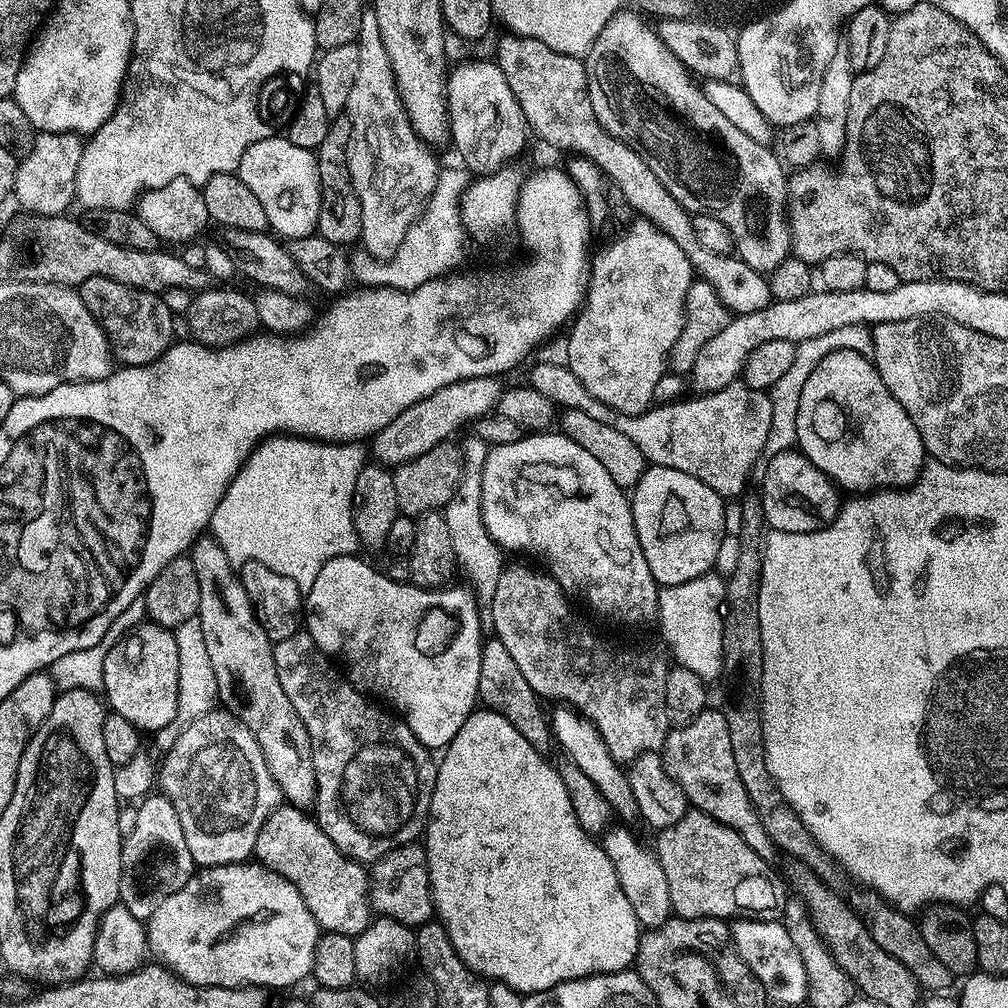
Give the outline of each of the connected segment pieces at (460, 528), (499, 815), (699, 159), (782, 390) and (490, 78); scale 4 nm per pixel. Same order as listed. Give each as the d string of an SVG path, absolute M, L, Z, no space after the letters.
M472 438L468 445L463 445L464 477L454 498L444 507L446 527L450 530L450 546L454 550L459 567L465 568L472 575L470 581L477 597L481 601L490 602L494 598L494 586L498 586L498 578L506 567L505 549L494 538L490 538L490 530L486 530L486 522L482 518L482 488L486 445L483 441Z
M487 710L473 711L472 715L466 718L462 730L458 730L458 734L451 740L448 747L443 749L441 756L444 757L439 757L438 760L436 785L434 786L434 794L432 795L430 810L428 811L428 822L422 833L422 843L424 853L428 859L428 873L430 874L430 886L432 887L432 907L440 923L444 925L446 934L450 934L450 942L454 946L458 958L462 958L462 962L466 962L468 969L471 972L475 972L477 976L510 986L513 990L521 994L541 992L547 988L558 986L567 980L577 980L583 976L594 976L605 972L622 972L631 969L642 935L640 923L638 922L638 918L634 918L634 909L630 906L626 894L622 894L622 886L618 882L618 874L614 874L614 862L610 862L610 858L606 858L606 850L604 849L603 843L590 834L586 834L586 830L582 830L582 826L578 826L578 818L574 818L574 806L570 806L570 794L566 794L566 786L562 786L559 767L555 763L552 765L547 760L549 757L545 753L539 752L534 746L530 746L530 742L526 742L526 738L522 738L522 734L518 734L518 730L514 730L514 726L510 726L510 722L506 722L506 718L502 718L502 714Z
M621 10L598 34L594 46L583 57L588 75L588 93L598 122L614 138L626 142L650 170L658 182L690 214L710 214L718 218L732 235L735 255L746 266L763 274L771 274L792 250L792 226L788 219L788 176L785 165L768 144L754 142L716 110L694 83L682 62L666 50L655 29L646 28L635 11Z
M855 324L854 326L842 326L839 330L827 331L826 334L818 335L816 338L804 339L797 343L791 367L768 391L771 398L771 424L763 455L767 461L774 459L781 453L791 451L797 445L797 416L802 388L806 379L814 372L814 368L828 354L834 353L836 350L852 350L855 353L871 357L873 352L872 335L865 330L863 325Z
M472 60L464 62L449 71L445 81L445 97L447 100L448 129L450 144L453 144L460 156L461 165L474 176L487 176L511 163L524 148L528 139L528 127L518 100L510 91L506 78L495 61Z

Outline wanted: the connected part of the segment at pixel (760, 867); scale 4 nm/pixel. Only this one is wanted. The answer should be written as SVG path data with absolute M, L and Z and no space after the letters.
M689 810L674 826L659 829L660 836L654 843L654 851L658 862L662 862L662 870L666 874L666 882L670 886L670 902L672 911L682 920L780 920L784 915L784 907L790 898L789 889L780 881L778 873L772 869L769 861L758 858L742 838L730 826L722 826L705 812Z

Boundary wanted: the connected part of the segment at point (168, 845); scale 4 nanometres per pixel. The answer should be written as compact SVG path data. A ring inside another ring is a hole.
M149 794L139 801L134 830L123 837L123 842L119 903L124 904L134 918L146 922L159 904L166 902L170 894L182 890L194 875L194 861L190 846L186 846L186 834L182 834L182 822L178 822L178 810L167 796Z

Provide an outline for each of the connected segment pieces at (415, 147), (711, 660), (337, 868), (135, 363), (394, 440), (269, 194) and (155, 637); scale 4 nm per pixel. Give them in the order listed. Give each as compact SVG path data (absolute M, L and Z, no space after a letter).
M365 10L362 14L362 26L358 37L358 75L354 78L354 86L350 90L350 98L346 102L344 112L350 122L350 142L346 154L348 177L362 212L362 234L359 243L373 260L387 262L402 246L406 230L410 230L412 223L428 205L442 164L441 161L436 161L436 156L432 153L435 151L414 130L407 110L404 109L404 102L396 85L394 66L391 65L390 54L386 52L378 28L378 18L372 10Z
M711 571L678 586L661 587L656 607L656 620L658 625L660 624L660 632L664 635L665 642L668 643L666 646L671 657L679 667L694 670L694 674L698 674L698 678L706 682L721 679L724 670L724 620L726 616L722 609L726 604L726 580L723 575L721 577L716 575L715 571Z
M281 806L266 818L258 832L255 859L277 872L302 894L306 910L314 914L324 932L361 936L374 919L370 895L370 872L361 861L352 860L326 838L320 825L305 809Z
M101 276L86 278L86 282L78 285L78 291L82 302L86 302L86 310L94 314L94 318L108 335L113 357L121 365L140 368L154 362L166 349L172 347L174 315L166 306L163 295L131 288L122 282L114 282L114 278Z
M475 376L454 382L450 386L442 386L434 394L424 400L414 402L398 418L390 422L375 436L371 437L372 452L377 461L385 466L399 466L418 458L418 454L426 454L426 450L434 450L434 446L451 441L452 435L467 422L475 422L481 416L497 411L502 389L501 381L495 376Z
M273 134L262 142L254 142L254 146L242 154L238 175L242 182L246 182L246 186L250 186L254 198L262 202L269 229L277 237L291 241L316 232L320 209L320 179L315 151L294 146L287 135Z
M140 623L106 654L104 672L102 692L107 707L141 733L155 734L174 718L178 710L178 642L173 629Z

